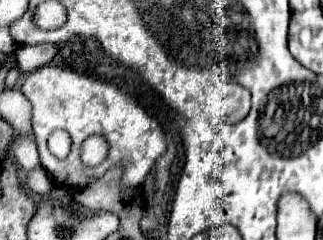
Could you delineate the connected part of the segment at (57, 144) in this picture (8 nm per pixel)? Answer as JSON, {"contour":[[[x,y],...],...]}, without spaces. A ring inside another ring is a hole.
{"contour":[[[54,131],[48,139],[48,147],[58,159],[66,159],[70,151],[70,135],[66,131]]]}

